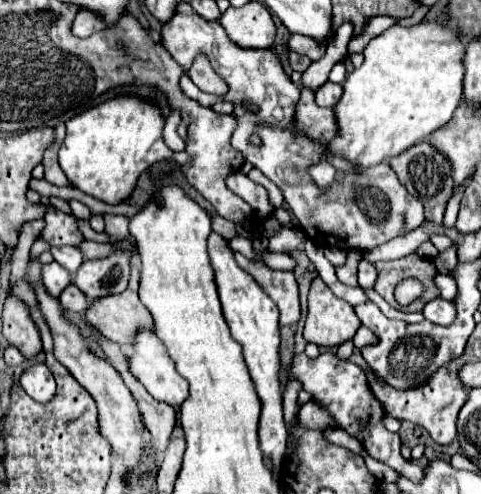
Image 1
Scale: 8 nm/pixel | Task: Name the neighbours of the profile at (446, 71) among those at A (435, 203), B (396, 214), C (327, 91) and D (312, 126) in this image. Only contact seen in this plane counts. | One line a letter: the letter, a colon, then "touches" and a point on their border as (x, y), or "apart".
A: touches (407, 148)
B: touches (350, 162)
C: touches (341, 96)
D: touches (337, 126)

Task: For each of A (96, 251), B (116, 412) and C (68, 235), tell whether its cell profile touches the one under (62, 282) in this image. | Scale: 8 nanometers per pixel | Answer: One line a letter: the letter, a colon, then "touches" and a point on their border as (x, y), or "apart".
A: apart
B: touches (45, 285)
C: apart

